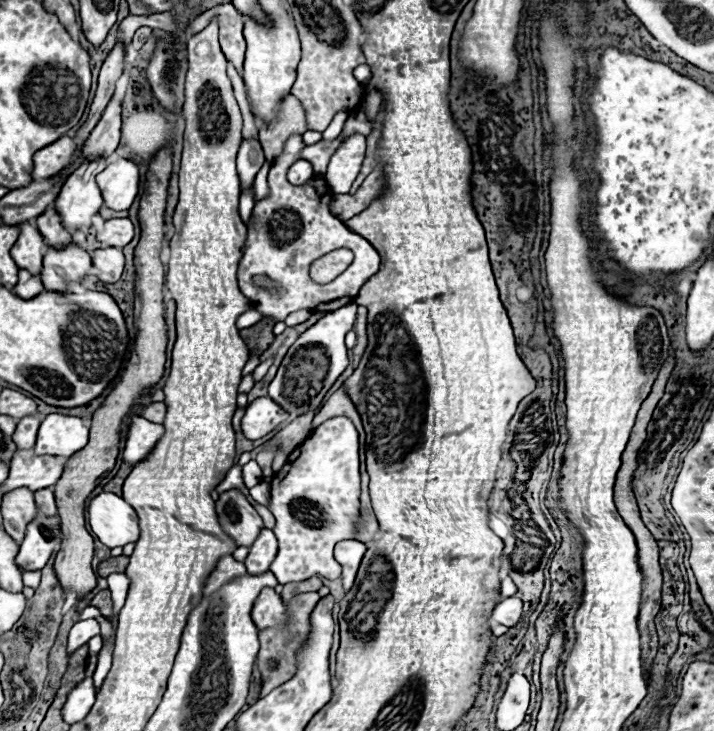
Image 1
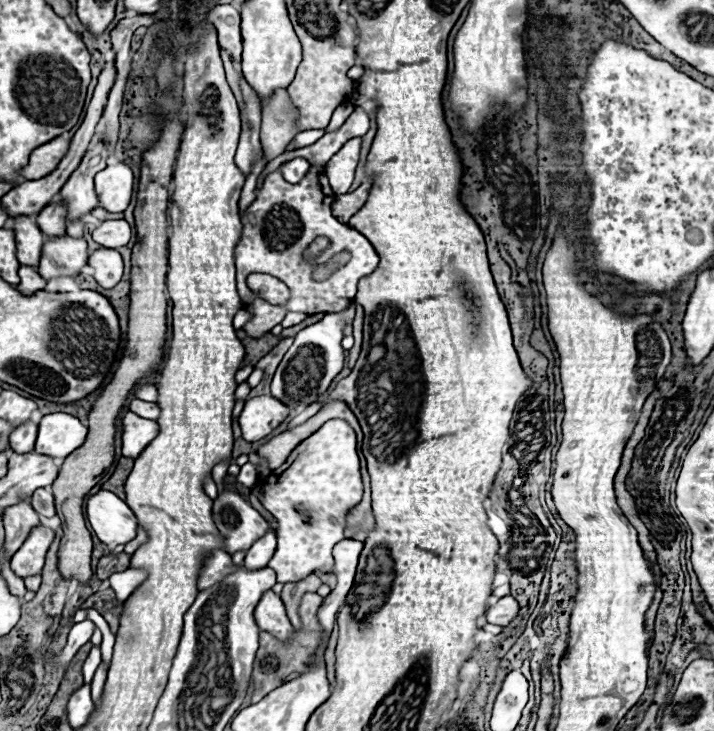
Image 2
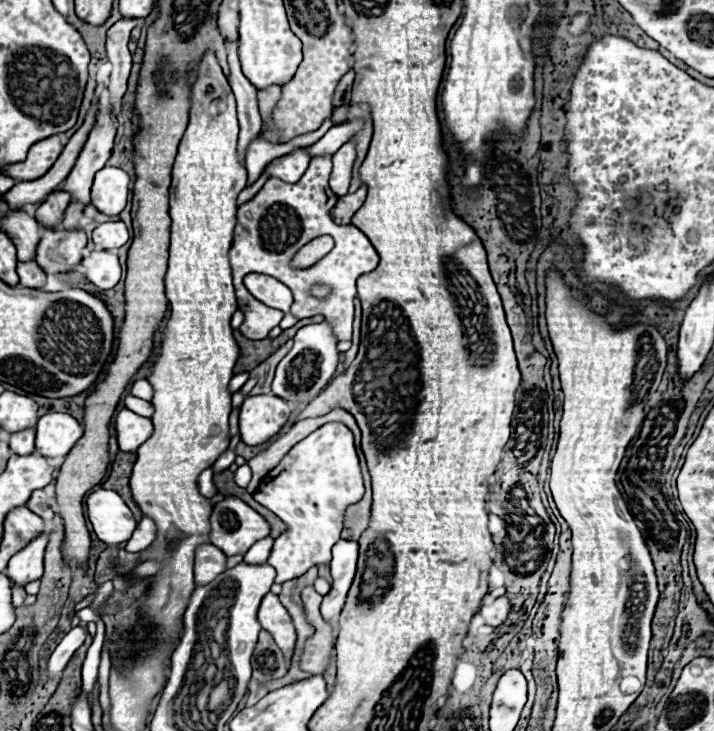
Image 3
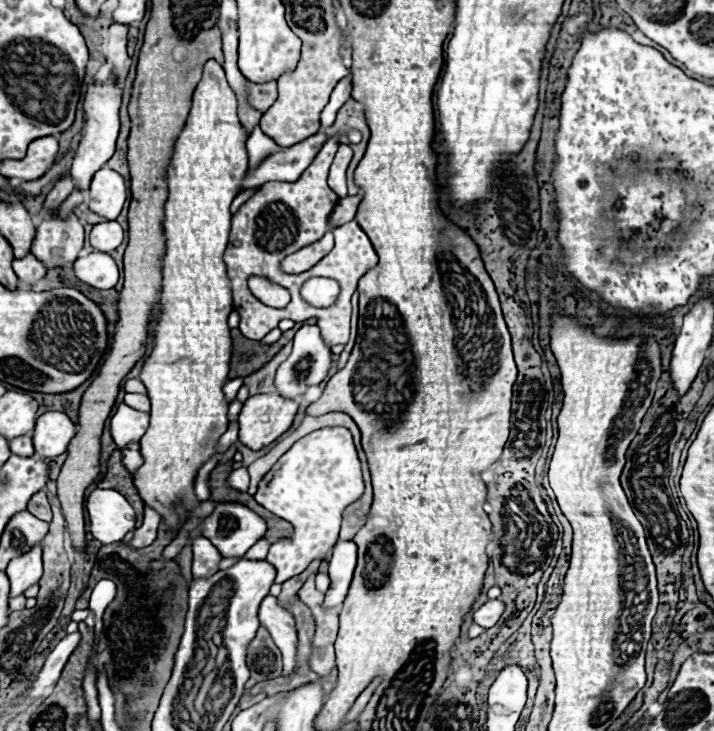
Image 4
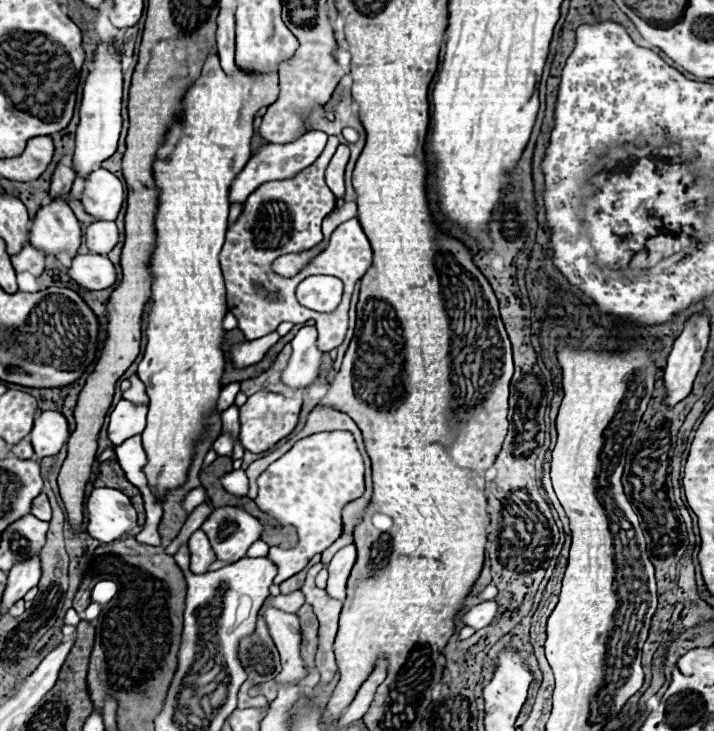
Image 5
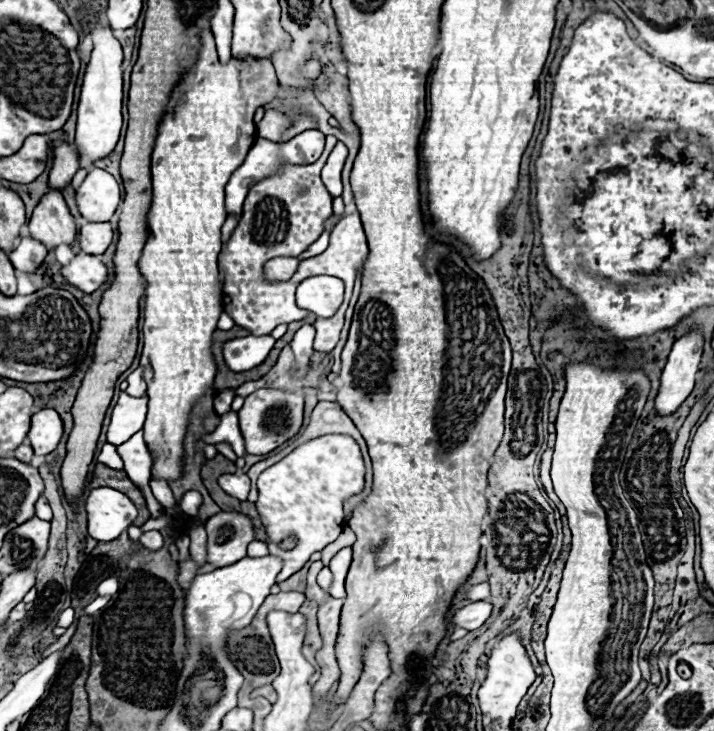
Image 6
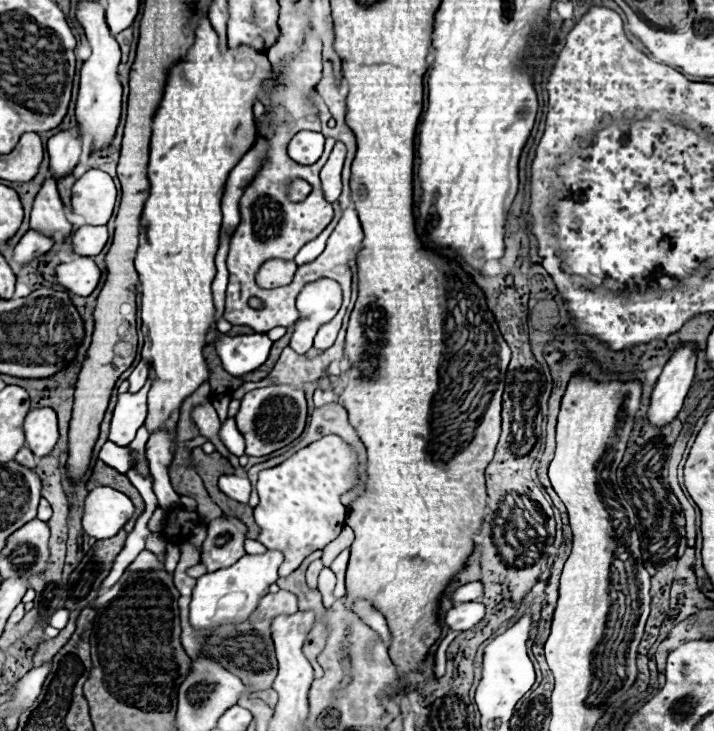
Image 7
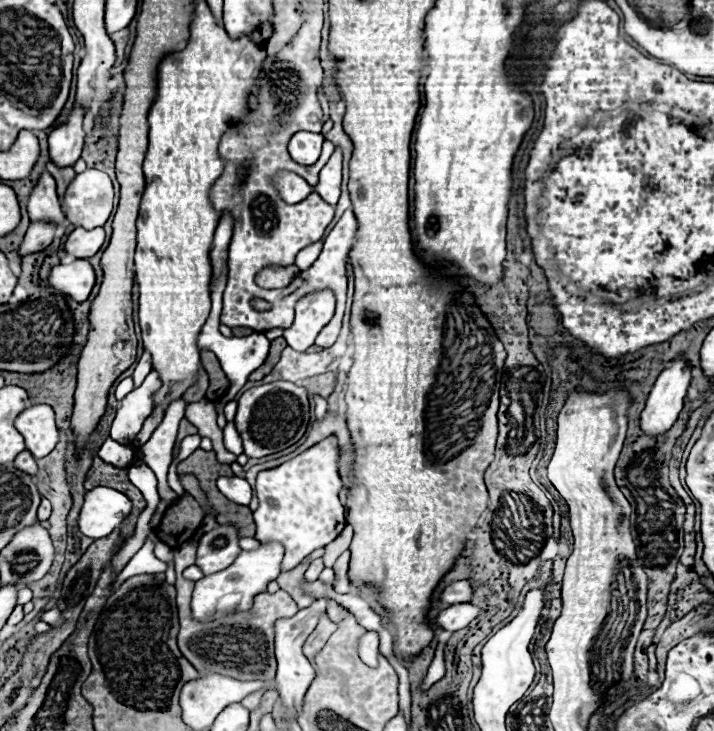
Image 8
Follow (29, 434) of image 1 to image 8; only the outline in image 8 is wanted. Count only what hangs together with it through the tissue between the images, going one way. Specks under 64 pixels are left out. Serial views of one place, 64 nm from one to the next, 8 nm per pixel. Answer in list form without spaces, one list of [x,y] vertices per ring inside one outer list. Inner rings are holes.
[[[24,450],[24,452],[20,452],[20,454],[16,456],[16,460],[14,460],[14,466],[16,466],[18,470],[22,470],[22,472],[28,472],[30,476],[34,476],[34,474],[38,472],[36,460],[30,456],[30,452],[28,452],[28,450]]]

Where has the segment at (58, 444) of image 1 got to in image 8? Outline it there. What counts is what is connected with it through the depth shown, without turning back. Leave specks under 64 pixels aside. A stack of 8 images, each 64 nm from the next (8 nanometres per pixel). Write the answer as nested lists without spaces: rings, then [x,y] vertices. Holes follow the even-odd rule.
[[[36,404],[26,408],[26,412],[20,412],[14,426],[24,436],[26,450],[34,458],[50,454],[58,442],[54,410],[46,404]]]

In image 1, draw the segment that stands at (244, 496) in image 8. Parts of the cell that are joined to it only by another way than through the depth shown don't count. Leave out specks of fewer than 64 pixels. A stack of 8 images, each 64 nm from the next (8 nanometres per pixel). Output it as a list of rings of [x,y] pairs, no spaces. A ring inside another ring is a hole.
[[[250,460],[248,464],[244,464],[244,468],[242,468],[242,478],[244,478],[246,488],[252,488],[252,486],[256,486],[256,484],[260,484],[260,482],[264,480],[262,470],[260,470],[260,466],[256,464],[256,460]]]

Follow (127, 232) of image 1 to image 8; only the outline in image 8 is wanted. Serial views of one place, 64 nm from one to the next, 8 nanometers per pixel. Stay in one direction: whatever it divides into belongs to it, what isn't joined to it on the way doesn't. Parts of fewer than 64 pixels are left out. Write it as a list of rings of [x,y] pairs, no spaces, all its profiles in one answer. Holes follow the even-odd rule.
[[[76,228],[70,232],[70,236],[64,242],[64,252],[72,258],[92,258],[104,244],[104,228],[84,230]]]

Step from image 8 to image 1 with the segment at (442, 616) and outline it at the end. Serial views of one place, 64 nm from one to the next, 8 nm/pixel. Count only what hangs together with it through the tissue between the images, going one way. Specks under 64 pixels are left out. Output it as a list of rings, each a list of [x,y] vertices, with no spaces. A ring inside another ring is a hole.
[[[516,596],[504,598],[492,610],[492,620],[502,624],[502,626],[508,626],[508,628],[512,628],[520,620],[520,616],[522,616],[522,600]]]

